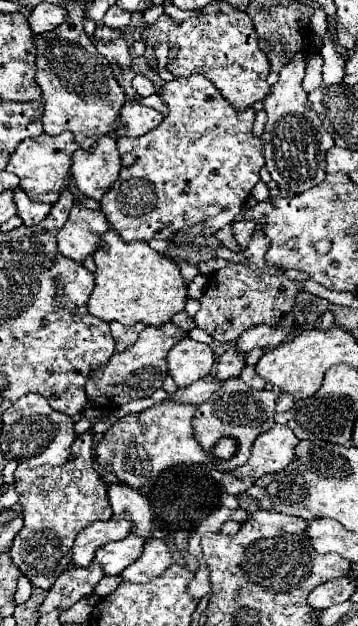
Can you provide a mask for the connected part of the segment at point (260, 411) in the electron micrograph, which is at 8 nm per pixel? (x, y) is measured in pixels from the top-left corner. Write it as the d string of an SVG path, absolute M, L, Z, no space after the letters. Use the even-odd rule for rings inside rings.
M232 378L232 380L226 380L204 404L198 406L198 410L194 414L194 422L192 422L194 424L194 436L196 436L198 444L210 456L212 456L212 448L216 446L216 442L220 438L230 436L230 438L234 438L238 442L238 452L230 460L216 460L212 456L212 462L216 464L214 466L216 470L232 472L232 470L244 466L244 462L248 462L254 440L260 434L272 430L272 426L276 424L274 422L276 400L278 400L276 392L272 392L272 390L254 390L246 382L242 382L240 378Z

